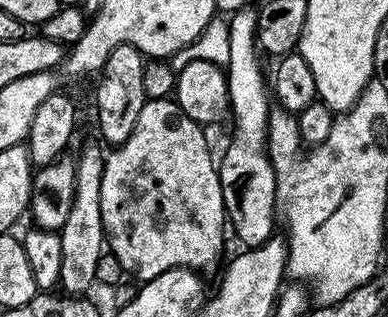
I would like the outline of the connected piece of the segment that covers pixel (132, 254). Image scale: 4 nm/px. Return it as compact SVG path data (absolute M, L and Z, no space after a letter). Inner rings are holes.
M173 98L163 100L147 100L144 110L140 110L140 118L136 118L136 130L128 134L128 138L122 144L113 149L114 153L106 156L104 166L104 180L100 182L100 210L106 227L106 239L109 251L113 252L116 258L120 258L120 266L123 273L139 276L139 281L145 282L164 274L164 270L173 268L193 268L203 270L210 268L222 256L222 231L225 233L228 228L226 219L226 207L224 198L220 194L220 178L216 167L215 157L210 157L210 144L206 141L203 125L192 122L184 110L180 110L178 101Z

